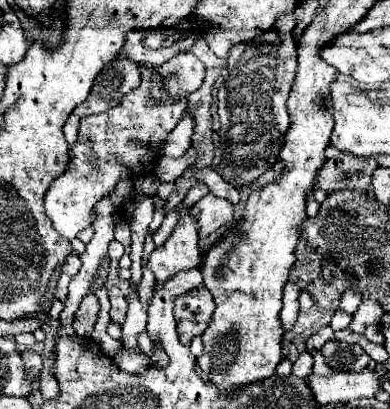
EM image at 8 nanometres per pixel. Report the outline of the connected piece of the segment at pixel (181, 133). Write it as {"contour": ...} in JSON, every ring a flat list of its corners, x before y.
{"contour":[[186,114,178,126,166,136,166,142,164,142,164,150,162,154,168,156,168,158,178,158,182,156,190,144,192,144,192,130,194,130,194,120,190,114]]}

